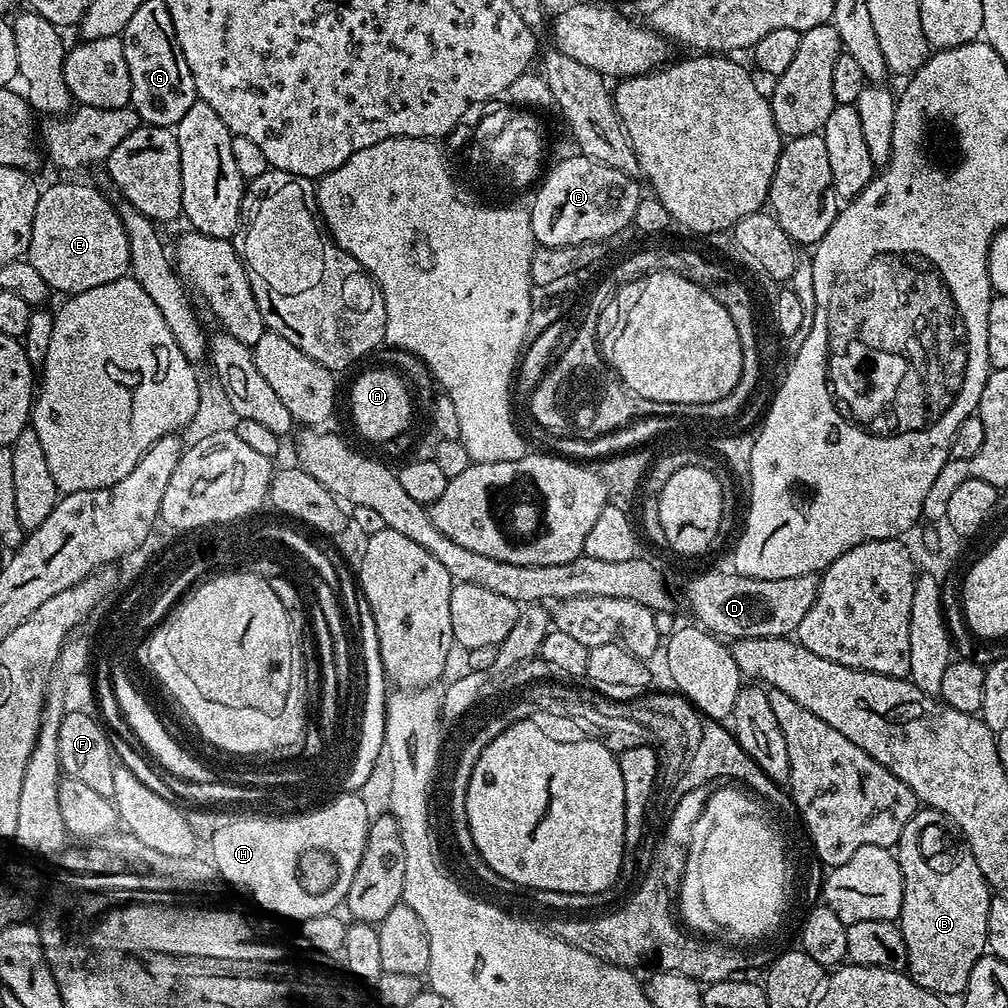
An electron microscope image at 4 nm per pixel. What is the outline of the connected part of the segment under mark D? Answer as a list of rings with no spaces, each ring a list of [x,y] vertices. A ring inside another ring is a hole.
[[[735,570],[704,572],[688,584],[688,604],[696,615],[699,627],[729,641],[744,637],[791,637],[796,627],[806,618],[814,598],[818,598],[820,581],[813,574],[798,574],[798,578],[759,580],[741,576]]]

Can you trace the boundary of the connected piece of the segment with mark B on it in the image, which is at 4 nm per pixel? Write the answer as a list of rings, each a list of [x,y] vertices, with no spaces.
[[[921,807],[910,818],[910,822],[906,822],[906,830],[902,830],[894,855],[900,863],[904,879],[902,910],[898,923],[908,951],[906,971],[918,986],[941,998],[959,997],[970,982],[970,970],[974,970],[974,962],[986,955],[986,914],[990,914],[993,893],[982,870],[978,870],[978,862],[974,862],[974,854],[964,837],[952,827],[946,814],[933,808]]]

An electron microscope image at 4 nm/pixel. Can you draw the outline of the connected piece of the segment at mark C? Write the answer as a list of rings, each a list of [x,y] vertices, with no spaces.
[[[575,154],[560,160],[552,169],[543,173],[539,181],[540,189],[532,200],[530,215],[532,218],[532,233],[537,245],[541,248],[561,248],[575,244],[595,244],[608,242],[611,236],[616,236],[624,227],[629,227],[634,218],[634,210],[638,210],[638,202],[642,198],[641,181],[636,176],[628,176],[614,166],[606,166],[602,162],[592,160],[589,156]]]

